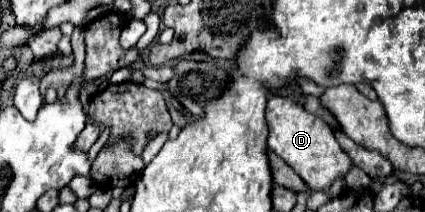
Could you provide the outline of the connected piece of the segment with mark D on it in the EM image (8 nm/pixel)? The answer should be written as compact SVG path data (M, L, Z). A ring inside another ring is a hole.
M271 96L267 102L267 124L269 124L269 150L283 158L311 190L327 190L337 178L345 178L351 170L351 158L341 150L335 140L333 128L319 116L309 114L303 106L291 98Z

